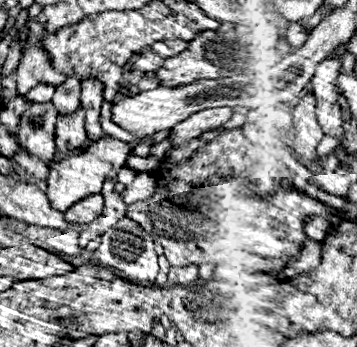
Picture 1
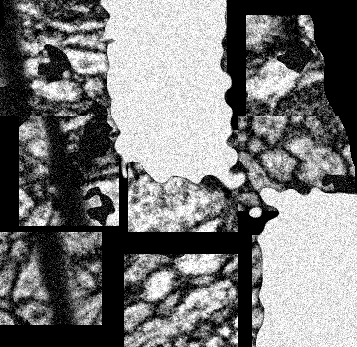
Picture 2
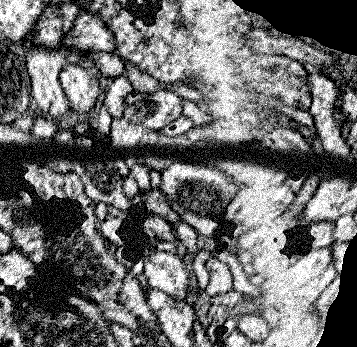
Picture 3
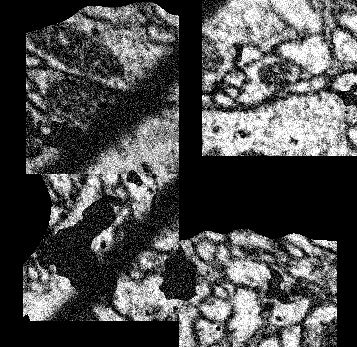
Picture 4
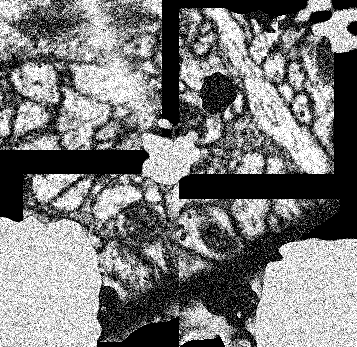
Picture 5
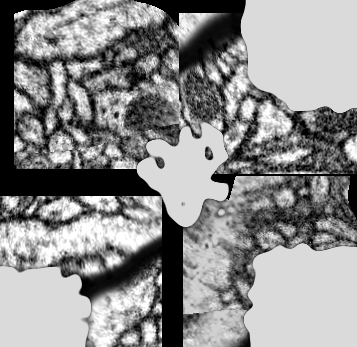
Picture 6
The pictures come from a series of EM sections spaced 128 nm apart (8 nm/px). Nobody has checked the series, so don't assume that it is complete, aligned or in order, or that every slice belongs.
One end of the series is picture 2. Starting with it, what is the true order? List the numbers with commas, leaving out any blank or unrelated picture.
2, 3, 4, 5, 1, 6

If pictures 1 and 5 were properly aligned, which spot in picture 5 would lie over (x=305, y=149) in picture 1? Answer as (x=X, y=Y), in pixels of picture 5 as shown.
(x=255, y=223)

